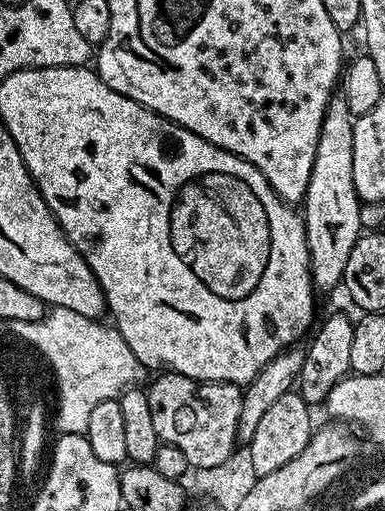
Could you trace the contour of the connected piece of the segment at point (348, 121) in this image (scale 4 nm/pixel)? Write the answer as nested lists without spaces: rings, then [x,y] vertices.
[[[342,94],[330,97],[330,105],[320,128],[320,142],[316,142],[316,162],[312,162],[312,178],[308,178],[304,219],[310,251],[310,272],[314,275],[319,293],[342,284],[344,266],[348,266],[352,246],[356,246],[359,236],[364,232],[364,205],[356,194],[356,182],[352,182],[352,130],[355,119]]]

